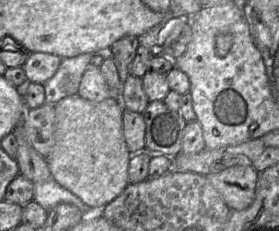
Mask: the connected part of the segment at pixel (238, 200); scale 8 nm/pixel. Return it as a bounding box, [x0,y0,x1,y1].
[206,163,258,210]

